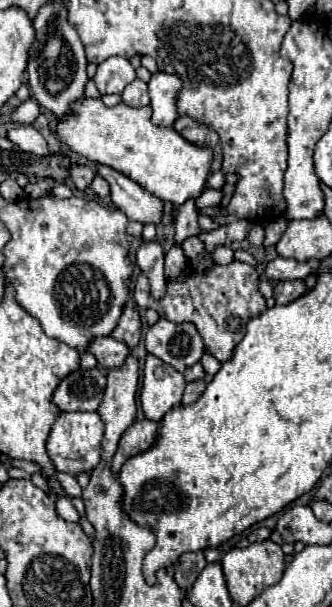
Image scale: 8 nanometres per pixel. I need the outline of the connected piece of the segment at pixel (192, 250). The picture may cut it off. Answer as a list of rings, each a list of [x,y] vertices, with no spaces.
[[[193,236],[193,238],[187,238],[187,240],[183,242],[183,246],[181,246],[181,248],[183,248],[185,256],[193,260],[193,258],[197,258],[197,256],[205,250],[205,244],[203,244],[197,236]]]

